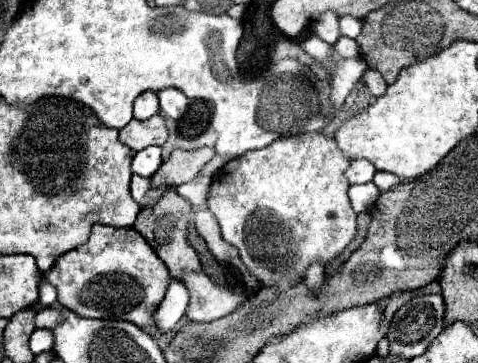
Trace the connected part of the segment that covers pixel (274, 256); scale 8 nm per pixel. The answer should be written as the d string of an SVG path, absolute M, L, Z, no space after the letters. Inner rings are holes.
M301 134L279 138L261 150L245 152L243 156L227 162L213 176L207 208L215 214L223 238L239 250L243 264L253 276L259 278L259 282L263 282L263 286L291 288L291 284L303 280L307 268L313 262L329 264L353 240L357 230L357 216L347 196L347 166L349 158L337 148L337 142L333 138L327 138L323 134Z

